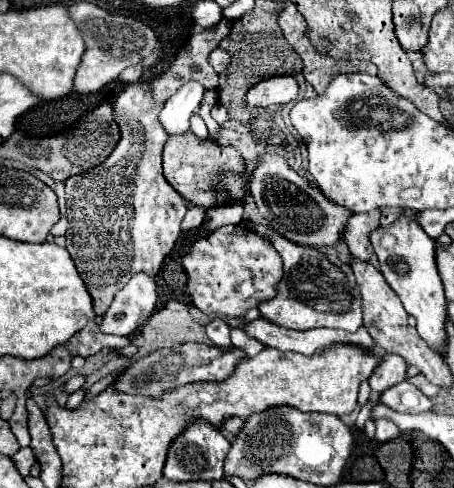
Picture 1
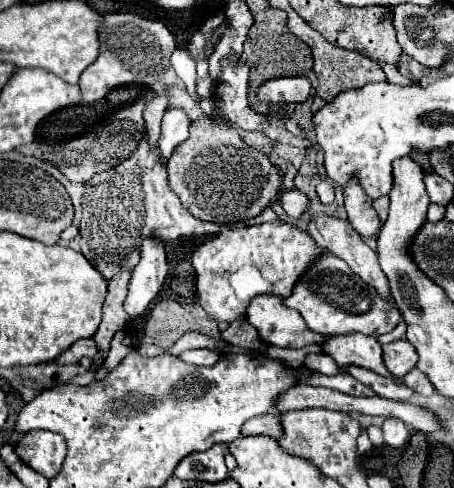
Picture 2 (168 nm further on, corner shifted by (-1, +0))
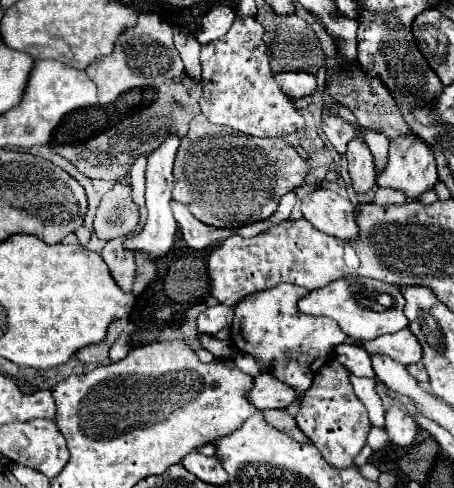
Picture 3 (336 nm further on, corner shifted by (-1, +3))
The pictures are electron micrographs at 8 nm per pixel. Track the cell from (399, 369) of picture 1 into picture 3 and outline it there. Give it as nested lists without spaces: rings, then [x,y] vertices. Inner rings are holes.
[[[405,328],[397,334],[385,334],[385,336],[379,336],[375,340],[369,340],[363,344],[363,348],[369,354],[381,352],[381,354],[401,362],[403,366],[409,366],[409,364],[421,360],[421,346],[409,328]]]

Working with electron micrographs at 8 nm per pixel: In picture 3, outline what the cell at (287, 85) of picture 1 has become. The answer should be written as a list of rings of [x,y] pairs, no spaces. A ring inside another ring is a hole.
[[[281,72],[281,74],[275,74],[275,80],[285,92],[285,96],[289,98],[311,96],[317,88],[315,76],[309,72]]]

